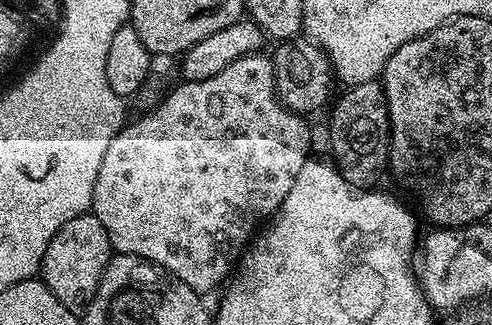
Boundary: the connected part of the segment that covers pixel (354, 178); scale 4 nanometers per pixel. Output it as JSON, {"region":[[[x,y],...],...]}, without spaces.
{"region":[[[378,80],[366,81],[360,85],[352,85],[342,90],[339,102],[337,100],[330,106],[331,109],[331,153],[335,156],[335,165],[339,173],[352,186],[355,191],[367,191],[379,181],[379,176],[385,173],[391,156],[391,124],[389,111],[382,84]]]}

